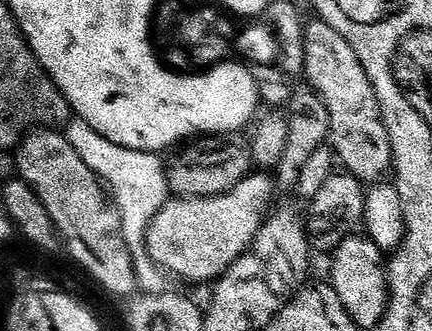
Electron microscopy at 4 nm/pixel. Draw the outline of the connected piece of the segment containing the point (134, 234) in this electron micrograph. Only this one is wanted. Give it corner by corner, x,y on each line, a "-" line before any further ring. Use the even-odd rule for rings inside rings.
78,120
68,122
65,133
69,144
73,144
77,156
81,156
81,160
89,164
91,171
107,183
107,189
111,191
112,198
119,205
123,235
127,241
131,259
135,262
136,271
152,269
153,263
147,254
147,229
157,216
159,209
169,201
167,177
163,171
164,159
159,154
146,154
140,150
121,148
105,140
105,136
89,128
89,124

